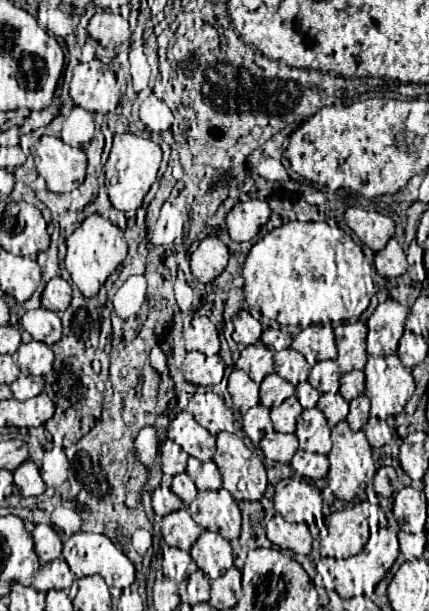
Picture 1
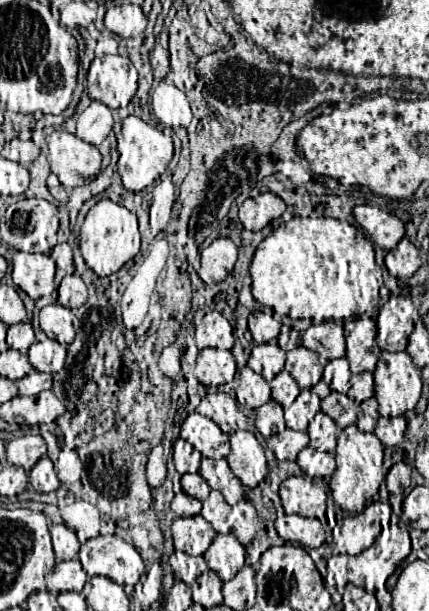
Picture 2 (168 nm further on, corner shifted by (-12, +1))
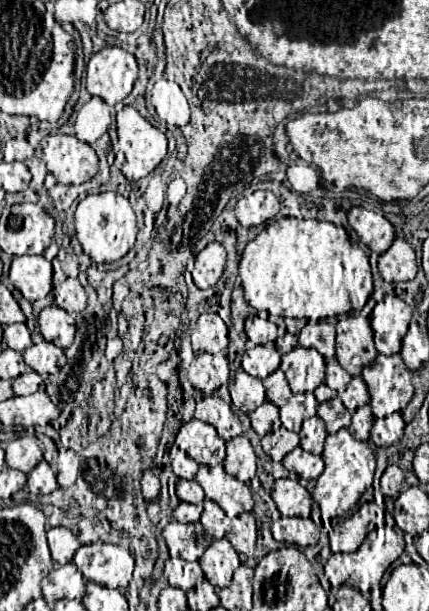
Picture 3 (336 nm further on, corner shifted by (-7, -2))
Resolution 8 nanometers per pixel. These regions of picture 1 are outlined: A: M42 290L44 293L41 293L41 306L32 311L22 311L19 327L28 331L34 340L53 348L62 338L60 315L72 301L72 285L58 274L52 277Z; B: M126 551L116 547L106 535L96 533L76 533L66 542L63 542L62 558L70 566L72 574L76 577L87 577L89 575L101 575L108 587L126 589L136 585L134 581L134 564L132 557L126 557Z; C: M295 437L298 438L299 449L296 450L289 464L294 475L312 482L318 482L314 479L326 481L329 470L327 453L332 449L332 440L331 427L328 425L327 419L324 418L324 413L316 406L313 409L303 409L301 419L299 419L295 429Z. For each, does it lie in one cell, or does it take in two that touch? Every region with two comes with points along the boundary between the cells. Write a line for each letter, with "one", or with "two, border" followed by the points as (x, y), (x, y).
A: two, border (42, 299), (41, 304), (45, 308), (49, 308), (59, 315)
B: one
C: two, border (299, 449), (303, 448), (326, 455)

